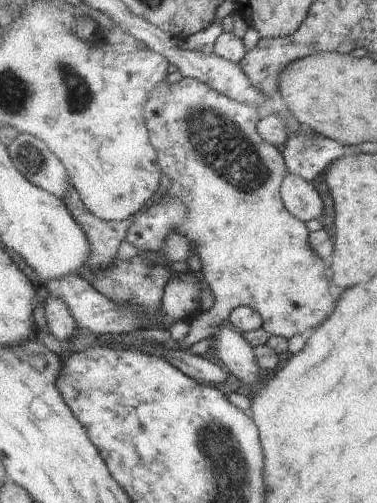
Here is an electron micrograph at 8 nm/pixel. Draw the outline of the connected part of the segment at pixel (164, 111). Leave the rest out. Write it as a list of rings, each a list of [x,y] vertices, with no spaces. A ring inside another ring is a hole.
[[[183,78],[179,82],[168,85],[166,81],[163,81],[161,85],[157,86],[152,95],[149,97],[148,104],[145,105],[145,121],[148,121],[149,135],[152,138],[152,144],[157,150],[157,155],[160,158],[160,165],[162,172],[167,175],[171,180],[171,188],[165,197],[169,201],[181,197],[185,203],[189,206],[189,219],[186,223],[181,223],[177,227],[177,231],[189,239],[191,247],[194,253],[199,258],[201,263],[200,271],[203,273],[204,281],[210,286],[212,293],[215,297],[214,306],[209,310],[203,310],[199,313],[195,320],[190,323],[190,332],[188,336],[181,341],[183,348],[185,345],[195,345],[199,341],[206,341],[209,338],[214,338],[218,334],[218,330],[229,322],[230,313],[241,306],[252,307],[255,311],[258,311],[264,321],[264,330],[271,336],[285,337],[285,339],[291,339],[291,337],[297,337],[297,335],[304,336],[309,329],[315,329],[319,327],[327,317],[331,317],[331,313],[335,311],[335,303],[337,299],[333,297],[331,293],[331,283],[329,283],[330,269],[325,267],[325,261],[322,257],[319,257],[315,251],[313,251],[312,245],[309,245],[309,229],[305,225],[301,218],[295,217],[285,205],[284,198],[282,197],[282,184],[285,177],[288,176],[288,165],[285,165],[284,153],[275,145],[271,145],[268,141],[265,141],[264,137],[261,137],[259,133],[259,124],[264,116],[264,113],[253,107],[253,105],[247,105],[242,101],[235,101],[232,97],[227,97],[224,93],[211,89],[208,85],[201,83],[193,78]]]

